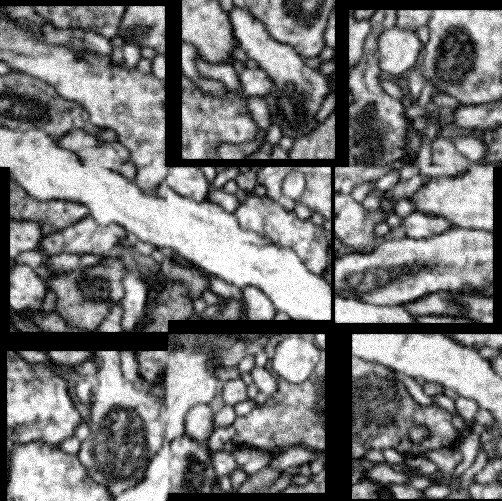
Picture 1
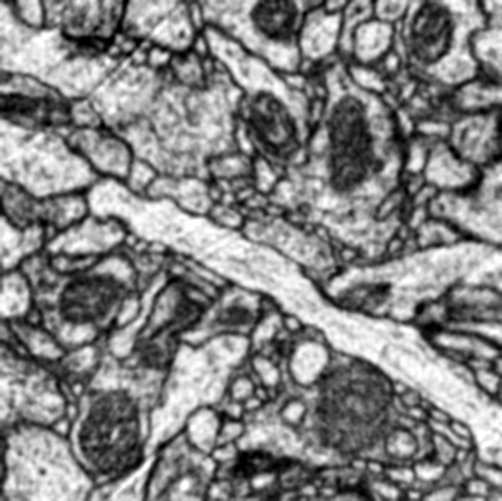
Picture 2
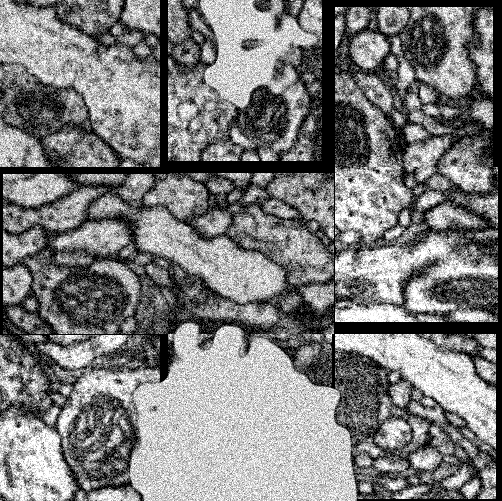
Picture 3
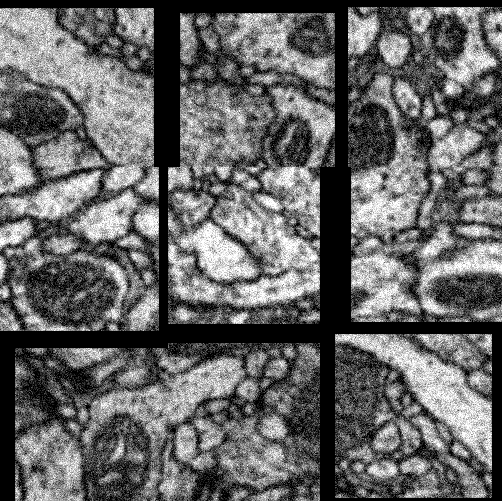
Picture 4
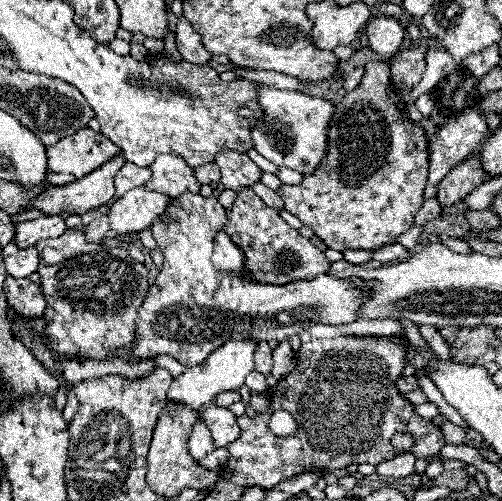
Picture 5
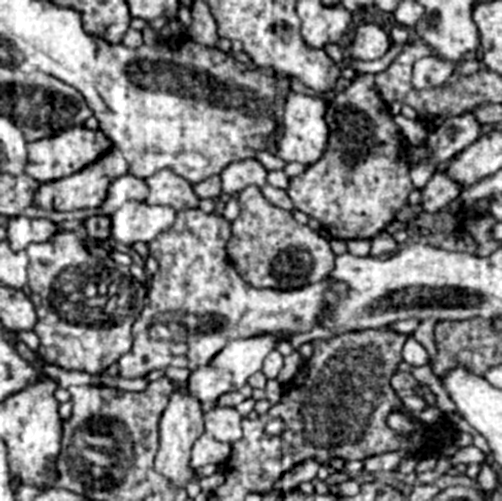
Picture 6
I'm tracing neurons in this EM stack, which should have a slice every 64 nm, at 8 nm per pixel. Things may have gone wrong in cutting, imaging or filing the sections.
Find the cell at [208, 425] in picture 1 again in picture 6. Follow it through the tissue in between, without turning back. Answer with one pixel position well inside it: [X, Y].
[205, 451]

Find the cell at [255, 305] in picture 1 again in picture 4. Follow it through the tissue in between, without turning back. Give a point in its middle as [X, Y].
[256, 361]

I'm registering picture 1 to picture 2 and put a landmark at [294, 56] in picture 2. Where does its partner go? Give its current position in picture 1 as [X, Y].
[320, 44]

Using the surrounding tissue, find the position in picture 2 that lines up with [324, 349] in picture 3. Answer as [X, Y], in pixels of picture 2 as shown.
[329, 356]

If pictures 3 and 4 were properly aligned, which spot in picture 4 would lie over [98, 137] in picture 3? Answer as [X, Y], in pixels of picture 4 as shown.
[94, 144]

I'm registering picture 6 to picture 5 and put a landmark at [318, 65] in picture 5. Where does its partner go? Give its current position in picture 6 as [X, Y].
[312, 63]

